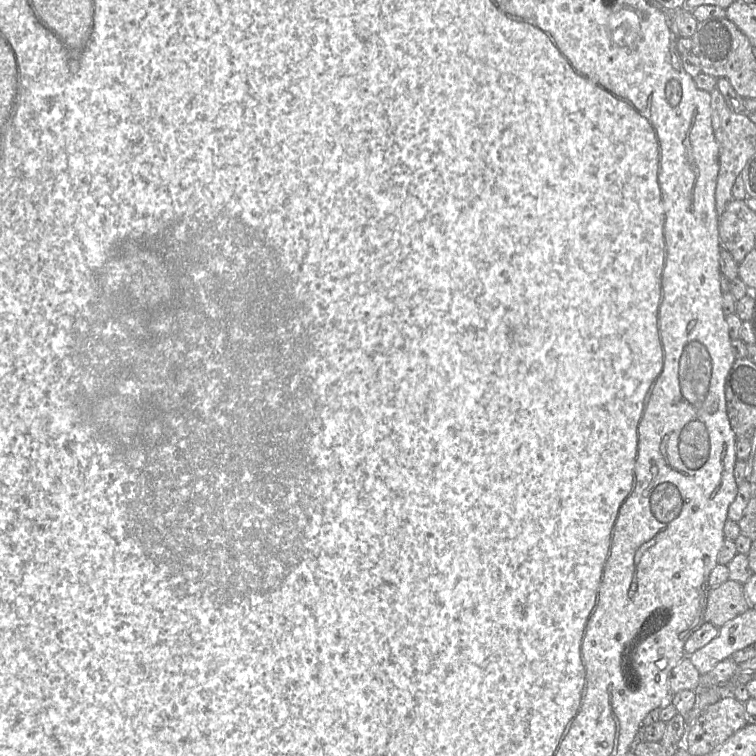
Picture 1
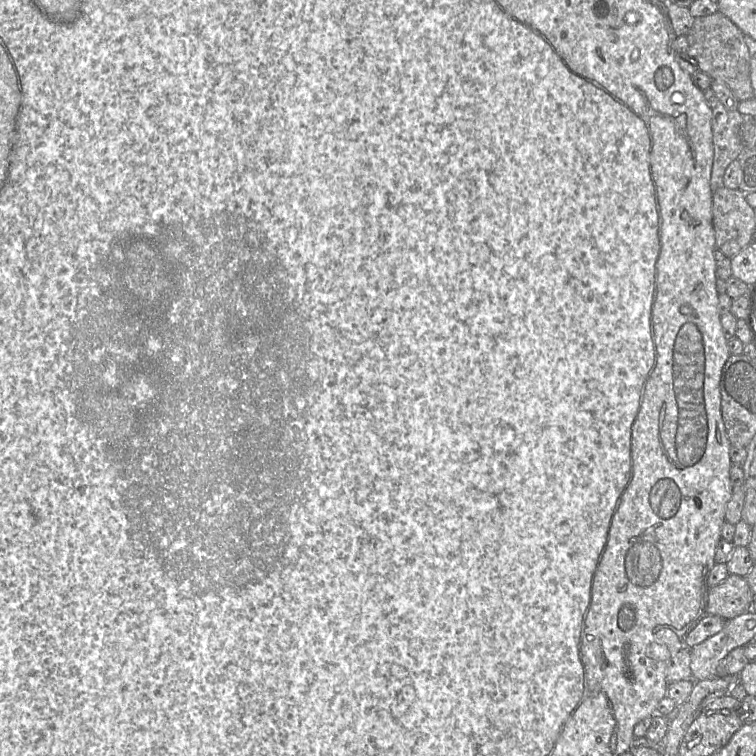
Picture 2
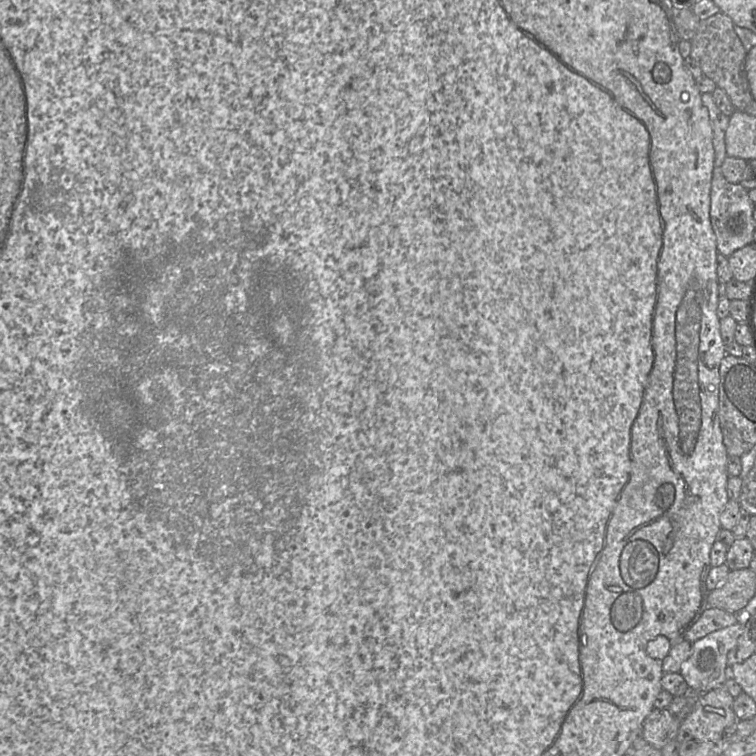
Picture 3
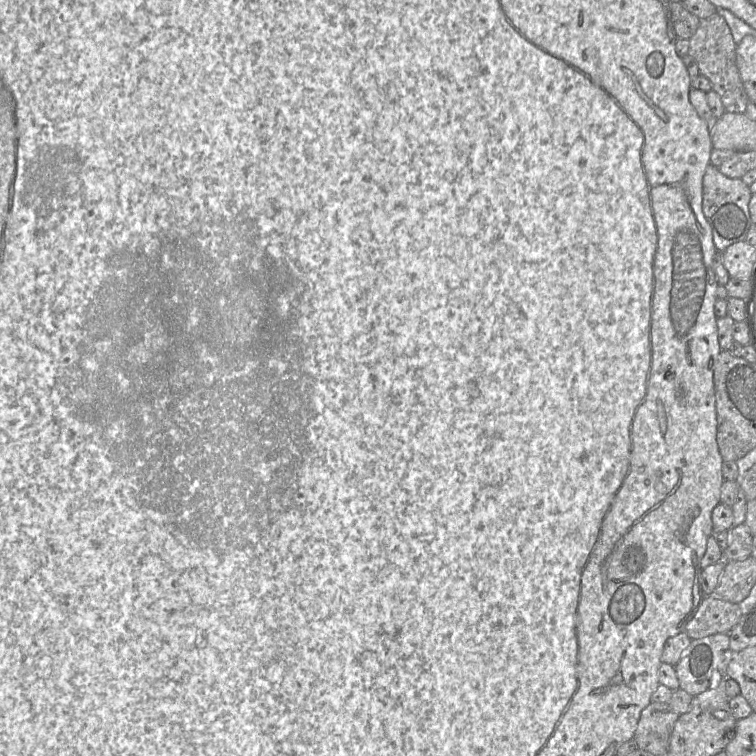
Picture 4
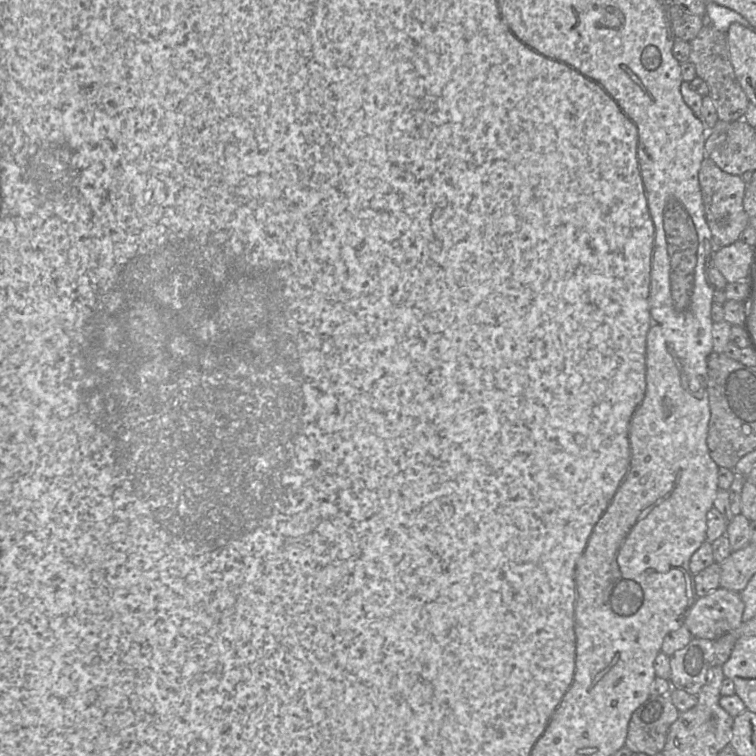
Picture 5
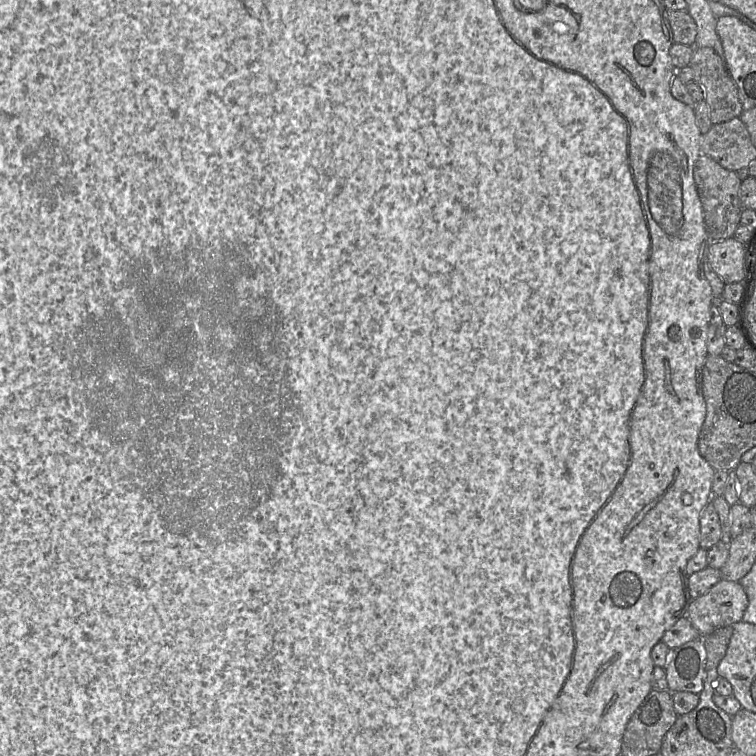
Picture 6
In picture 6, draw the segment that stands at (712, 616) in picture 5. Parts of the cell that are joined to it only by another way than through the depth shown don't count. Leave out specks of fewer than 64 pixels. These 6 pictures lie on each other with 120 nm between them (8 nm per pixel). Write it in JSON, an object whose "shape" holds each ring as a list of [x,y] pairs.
{"shape":[[[720,579],[705,594],[692,599],[687,618],[699,637],[706,637],[719,628],[742,621],[747,606],[747,595],[741,584]]]}

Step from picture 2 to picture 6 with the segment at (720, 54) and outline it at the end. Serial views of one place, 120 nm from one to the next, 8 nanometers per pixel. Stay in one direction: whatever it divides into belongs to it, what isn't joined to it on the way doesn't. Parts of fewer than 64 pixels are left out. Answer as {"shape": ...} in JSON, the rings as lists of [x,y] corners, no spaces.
{"shape":[[[711,47],[694,48],[689,66],[694,71],[694,81],[704,90],[711,123],[739,117],[743,104],[723,58]]]}

